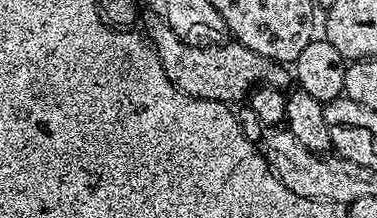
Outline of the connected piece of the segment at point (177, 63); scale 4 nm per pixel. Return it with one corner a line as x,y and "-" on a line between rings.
159,22
149,35
149,40
169,82
195,100
216,100
231,106
234,100
241,99
243,95
244,99
260,86
287,90
293,84
293,72
288,65
265,58
238,42
223,44
220,48
198,48
195,44
187,44
191,42
180,38
165,22

